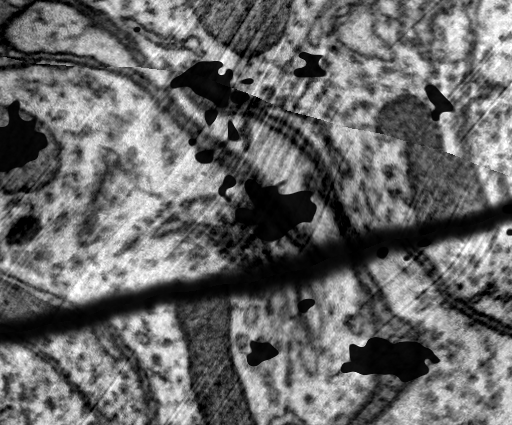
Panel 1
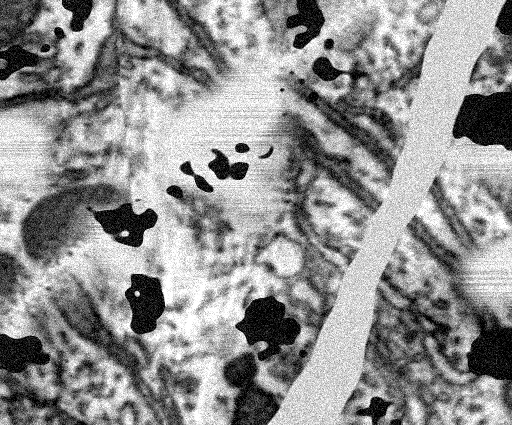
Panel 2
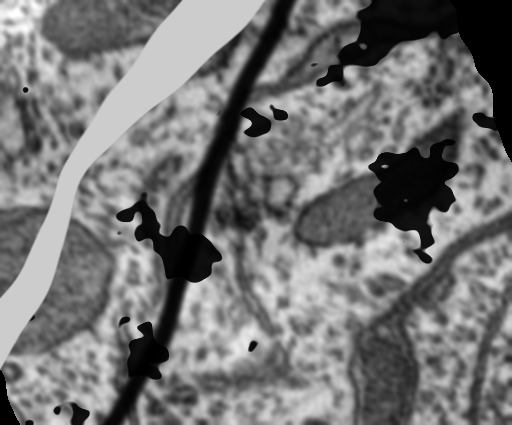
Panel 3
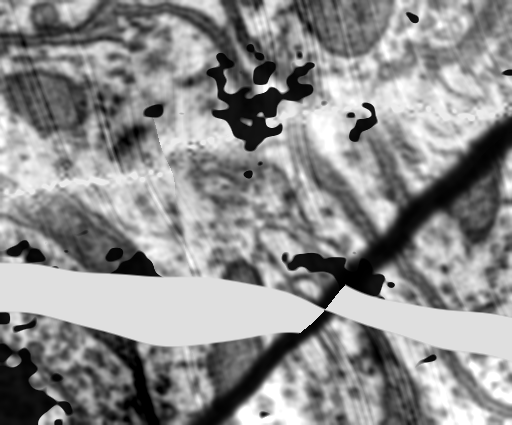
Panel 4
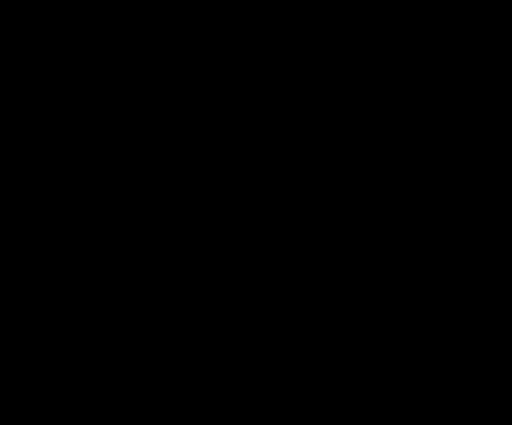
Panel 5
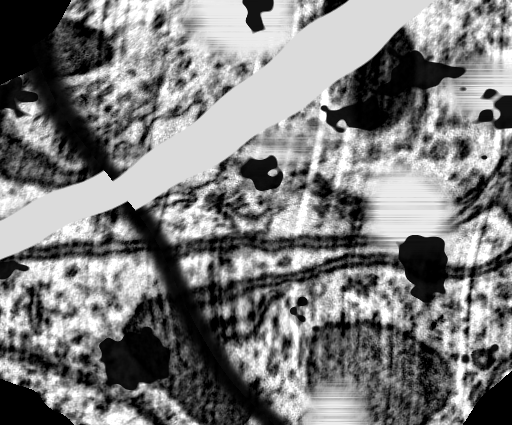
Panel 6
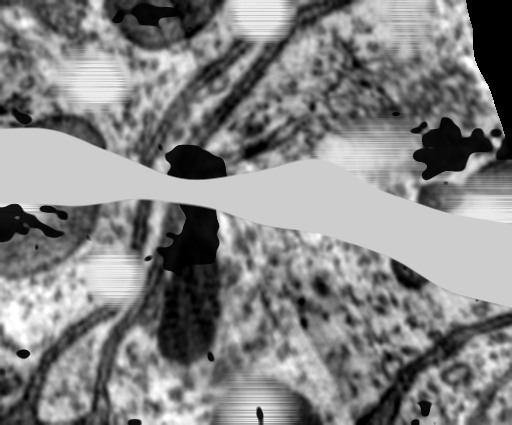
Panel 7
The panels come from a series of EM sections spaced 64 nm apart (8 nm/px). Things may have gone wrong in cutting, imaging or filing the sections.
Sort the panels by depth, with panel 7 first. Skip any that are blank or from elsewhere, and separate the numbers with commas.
7, 2, 6, 4, 1, 3

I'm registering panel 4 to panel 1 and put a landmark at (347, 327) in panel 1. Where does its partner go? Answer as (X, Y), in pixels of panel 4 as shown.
(352, 364)

